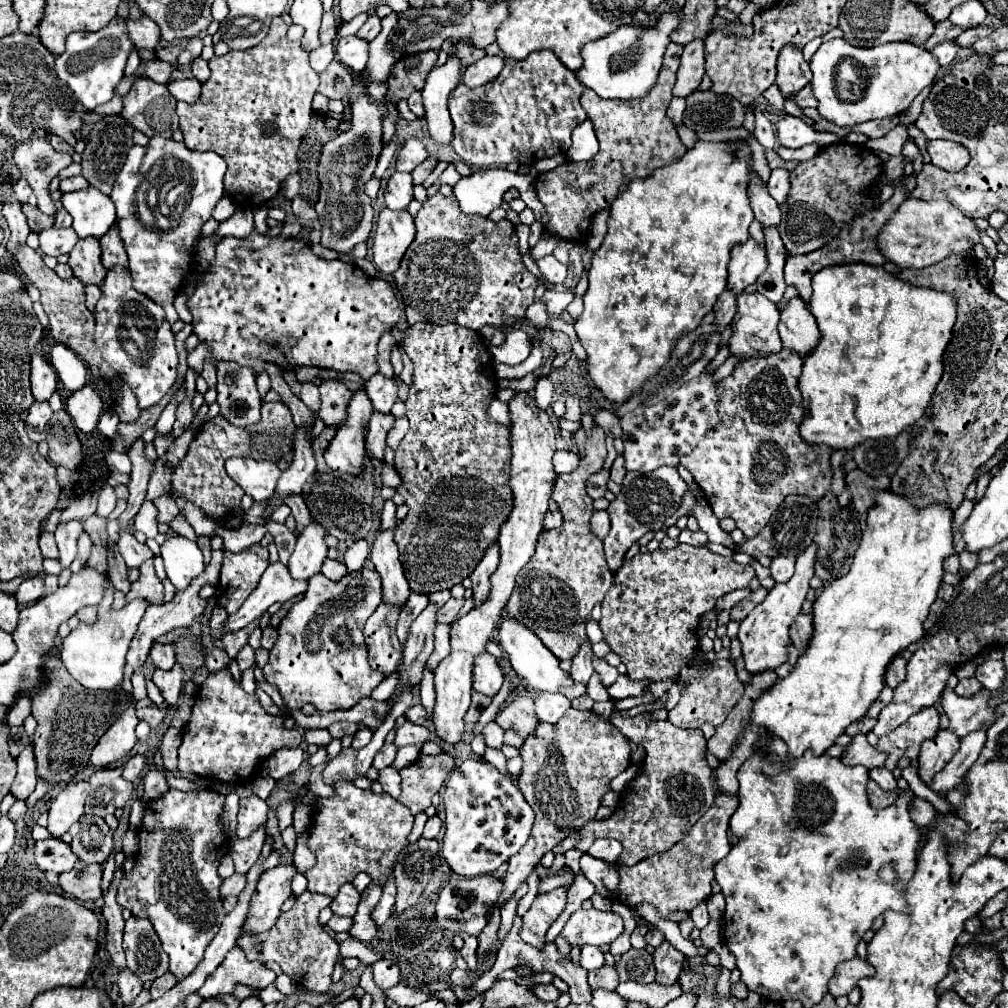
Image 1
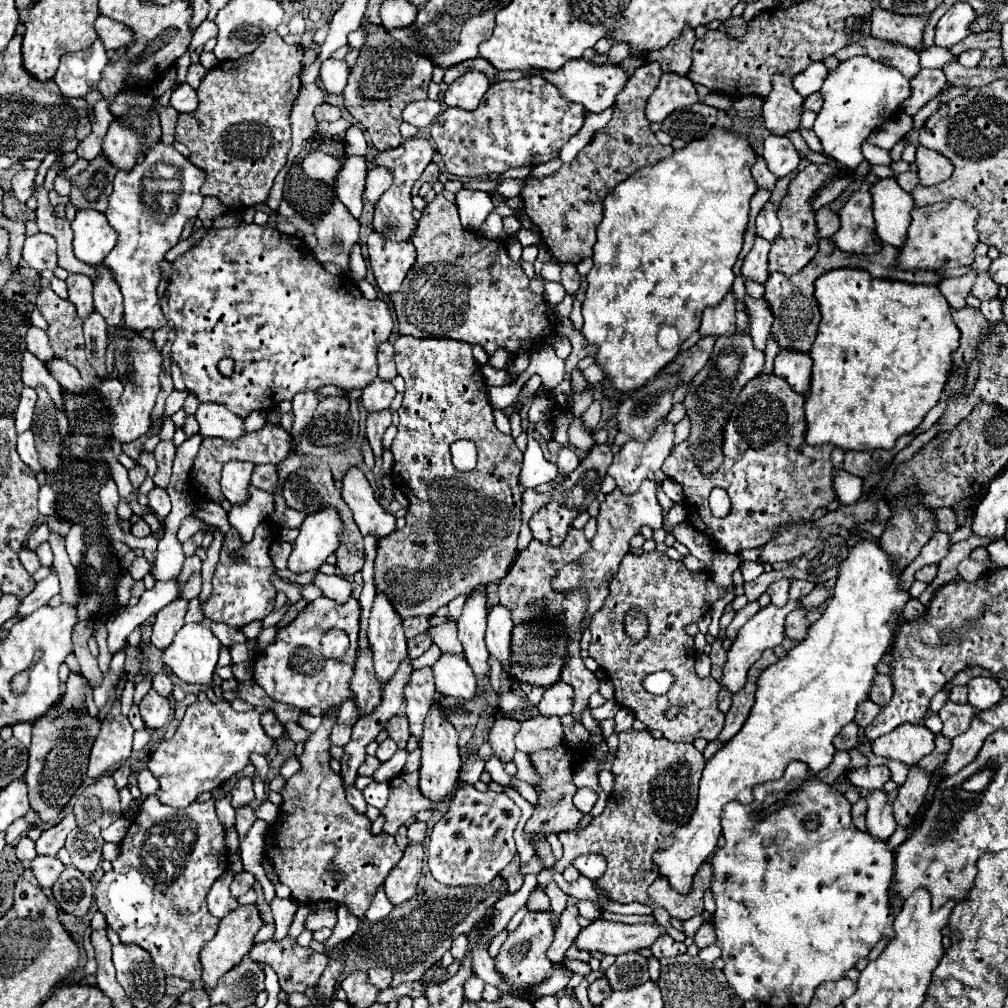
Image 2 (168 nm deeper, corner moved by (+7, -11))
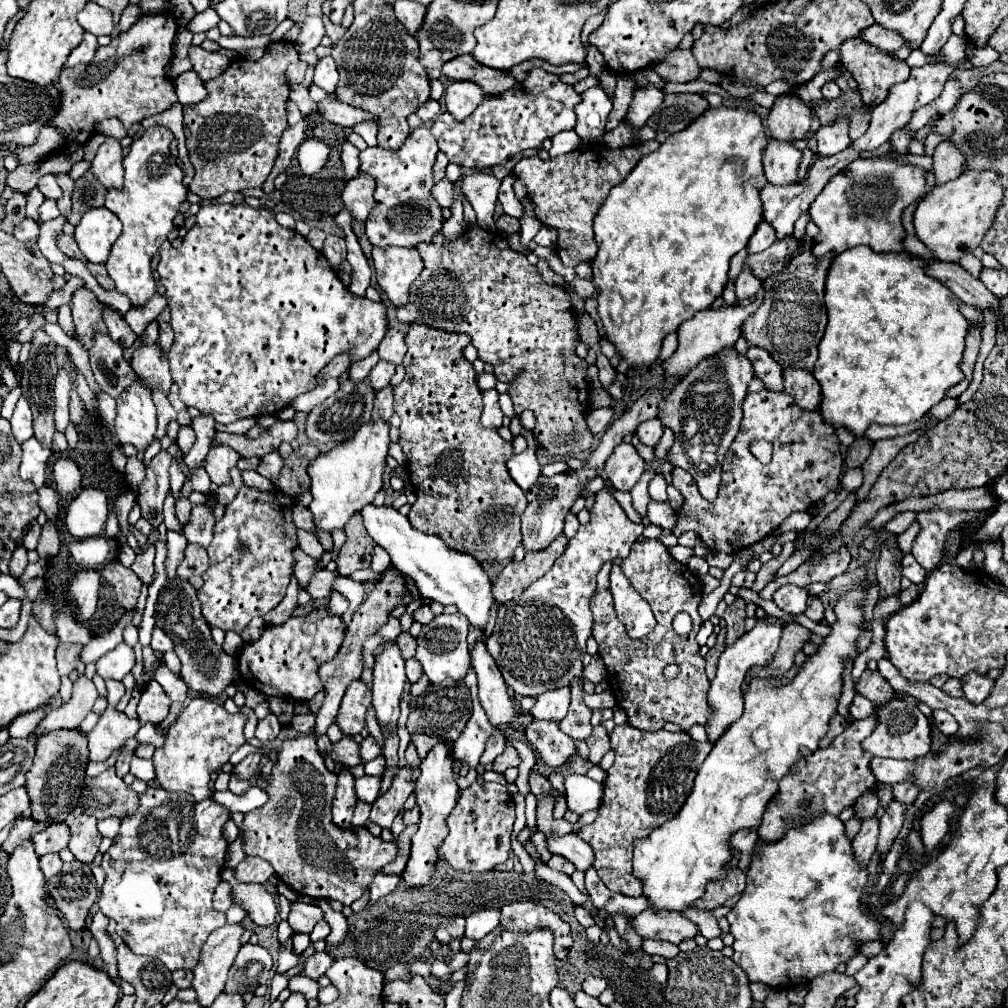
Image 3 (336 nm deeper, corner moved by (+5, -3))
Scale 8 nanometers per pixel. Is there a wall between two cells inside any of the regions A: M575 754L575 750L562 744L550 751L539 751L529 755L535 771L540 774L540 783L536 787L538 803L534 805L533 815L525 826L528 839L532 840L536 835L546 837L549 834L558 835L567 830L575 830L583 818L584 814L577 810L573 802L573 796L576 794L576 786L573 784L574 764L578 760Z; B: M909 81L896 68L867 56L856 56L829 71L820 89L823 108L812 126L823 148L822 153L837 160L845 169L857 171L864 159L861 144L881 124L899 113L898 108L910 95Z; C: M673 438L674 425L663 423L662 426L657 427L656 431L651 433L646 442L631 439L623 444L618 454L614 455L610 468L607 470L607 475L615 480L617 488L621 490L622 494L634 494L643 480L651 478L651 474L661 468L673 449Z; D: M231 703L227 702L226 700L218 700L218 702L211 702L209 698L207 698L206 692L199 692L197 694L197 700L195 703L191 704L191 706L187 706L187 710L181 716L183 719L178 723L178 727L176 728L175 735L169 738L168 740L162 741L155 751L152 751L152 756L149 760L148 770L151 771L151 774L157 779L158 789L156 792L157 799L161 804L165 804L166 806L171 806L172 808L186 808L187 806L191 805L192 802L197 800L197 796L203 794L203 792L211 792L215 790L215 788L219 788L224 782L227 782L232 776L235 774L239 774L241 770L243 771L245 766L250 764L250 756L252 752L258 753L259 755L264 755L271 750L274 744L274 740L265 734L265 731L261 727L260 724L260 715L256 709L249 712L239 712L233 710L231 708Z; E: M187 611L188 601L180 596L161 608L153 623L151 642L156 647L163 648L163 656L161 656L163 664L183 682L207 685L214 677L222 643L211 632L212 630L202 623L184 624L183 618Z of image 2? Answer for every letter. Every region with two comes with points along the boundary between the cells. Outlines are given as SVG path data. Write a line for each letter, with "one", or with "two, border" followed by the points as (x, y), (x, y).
A: one
B: one
C: one
D: one
E: two, border (184, 624), (172, 641), (163, 648)

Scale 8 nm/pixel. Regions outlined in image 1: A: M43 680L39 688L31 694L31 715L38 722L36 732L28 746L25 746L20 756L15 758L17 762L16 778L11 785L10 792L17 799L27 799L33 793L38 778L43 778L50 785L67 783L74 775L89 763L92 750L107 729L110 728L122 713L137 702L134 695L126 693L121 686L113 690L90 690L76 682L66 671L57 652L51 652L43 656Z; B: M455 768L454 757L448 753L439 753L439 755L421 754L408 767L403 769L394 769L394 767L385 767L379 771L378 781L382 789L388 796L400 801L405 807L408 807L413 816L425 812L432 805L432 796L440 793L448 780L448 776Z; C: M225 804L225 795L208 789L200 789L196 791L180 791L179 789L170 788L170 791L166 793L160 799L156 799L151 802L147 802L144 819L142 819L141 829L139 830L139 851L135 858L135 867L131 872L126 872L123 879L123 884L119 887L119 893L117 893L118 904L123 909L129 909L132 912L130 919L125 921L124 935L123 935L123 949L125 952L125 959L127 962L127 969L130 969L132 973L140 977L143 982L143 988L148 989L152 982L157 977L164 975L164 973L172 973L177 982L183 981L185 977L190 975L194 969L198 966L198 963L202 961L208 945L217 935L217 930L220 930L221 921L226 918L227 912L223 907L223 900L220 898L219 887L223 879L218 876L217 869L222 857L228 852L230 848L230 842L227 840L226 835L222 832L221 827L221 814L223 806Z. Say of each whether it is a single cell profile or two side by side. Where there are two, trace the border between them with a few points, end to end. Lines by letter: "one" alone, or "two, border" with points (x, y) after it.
A: two, border (32, 741), (36, 774), (39, 777)
B: two, border (399, 770), (401, 792), (397, 799)
C: two, border (132, 914), (146, 917), (151, 923), (161, 942), (161, 947), (168, 957), (169, 971)

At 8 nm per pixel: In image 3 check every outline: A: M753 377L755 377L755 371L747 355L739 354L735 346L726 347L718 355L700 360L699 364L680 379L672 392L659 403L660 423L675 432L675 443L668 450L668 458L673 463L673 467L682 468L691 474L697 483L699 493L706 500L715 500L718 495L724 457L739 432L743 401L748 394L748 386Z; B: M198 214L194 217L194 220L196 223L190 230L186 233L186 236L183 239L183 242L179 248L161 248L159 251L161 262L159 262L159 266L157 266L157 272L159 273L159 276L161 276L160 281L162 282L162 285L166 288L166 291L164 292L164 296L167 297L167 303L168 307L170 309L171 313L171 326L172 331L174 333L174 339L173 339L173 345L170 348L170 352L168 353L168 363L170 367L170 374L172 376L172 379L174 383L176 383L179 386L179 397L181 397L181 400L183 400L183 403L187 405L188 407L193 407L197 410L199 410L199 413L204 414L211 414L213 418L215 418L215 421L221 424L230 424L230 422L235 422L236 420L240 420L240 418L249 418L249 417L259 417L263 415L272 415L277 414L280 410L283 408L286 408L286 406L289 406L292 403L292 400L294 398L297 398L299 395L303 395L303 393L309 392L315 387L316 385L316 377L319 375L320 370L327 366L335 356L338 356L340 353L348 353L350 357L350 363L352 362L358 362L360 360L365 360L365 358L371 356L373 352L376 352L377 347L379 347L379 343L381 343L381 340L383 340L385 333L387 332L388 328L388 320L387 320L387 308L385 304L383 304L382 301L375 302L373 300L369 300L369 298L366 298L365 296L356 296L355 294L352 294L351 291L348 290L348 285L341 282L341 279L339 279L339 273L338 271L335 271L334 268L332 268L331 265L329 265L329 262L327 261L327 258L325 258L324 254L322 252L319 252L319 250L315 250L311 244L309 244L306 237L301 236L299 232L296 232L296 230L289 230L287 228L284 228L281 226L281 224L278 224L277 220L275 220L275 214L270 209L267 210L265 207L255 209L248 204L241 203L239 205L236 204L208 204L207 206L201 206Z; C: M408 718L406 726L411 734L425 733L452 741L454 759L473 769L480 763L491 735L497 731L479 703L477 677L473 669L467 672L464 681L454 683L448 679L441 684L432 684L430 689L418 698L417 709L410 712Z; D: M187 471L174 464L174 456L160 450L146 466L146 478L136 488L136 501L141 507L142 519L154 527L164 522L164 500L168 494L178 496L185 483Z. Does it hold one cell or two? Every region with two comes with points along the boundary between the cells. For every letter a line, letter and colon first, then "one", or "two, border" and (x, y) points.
A: one
B: one
C: two, border (464, 681), (471, 698), (471, 714), (461, 734), (453, 742)
D: two, border (173, 462), (168, 469), (170, 492)

